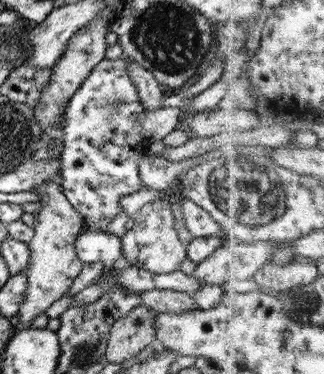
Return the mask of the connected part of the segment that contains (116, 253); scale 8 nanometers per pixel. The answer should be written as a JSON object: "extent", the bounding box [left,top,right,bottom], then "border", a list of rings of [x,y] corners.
{"extent":[75,230,123,266],"border":[[[83,230],[75,237],[75,257],[81,263],[101,262],[105,266],[110,266],[115,260],[123,258],[123,255],[121,255],[121,240],[115,235]]]}

